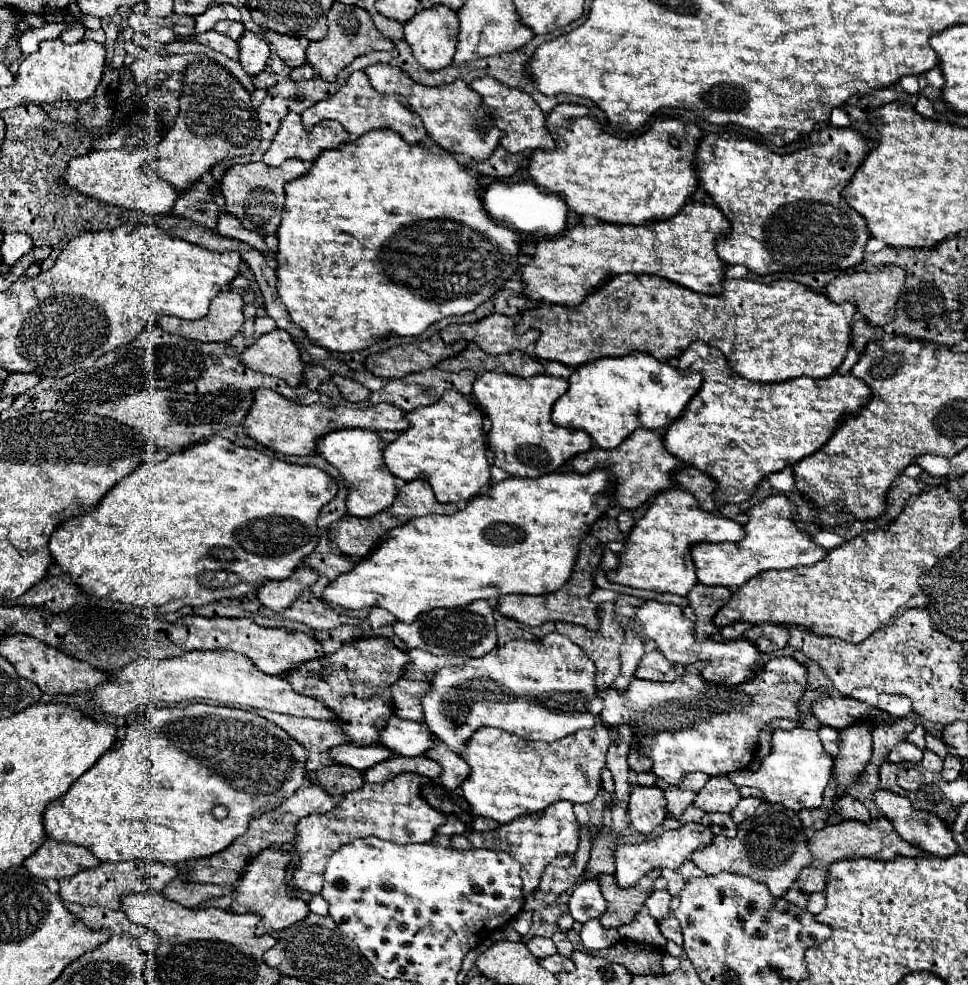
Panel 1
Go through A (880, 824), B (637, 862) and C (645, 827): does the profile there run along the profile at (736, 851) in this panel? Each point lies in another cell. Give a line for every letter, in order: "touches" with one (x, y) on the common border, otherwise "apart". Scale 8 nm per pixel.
A: touches (810, 852)
B: touches (703, 849)
C: apart

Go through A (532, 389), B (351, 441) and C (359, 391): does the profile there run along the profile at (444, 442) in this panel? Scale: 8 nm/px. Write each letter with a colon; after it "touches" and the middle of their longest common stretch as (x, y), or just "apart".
A: touches (478, 408)
B: touches (385, 463)
C: apart

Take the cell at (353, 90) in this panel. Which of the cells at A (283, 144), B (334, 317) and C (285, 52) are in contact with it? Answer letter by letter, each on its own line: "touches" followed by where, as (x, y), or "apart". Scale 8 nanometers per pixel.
A: touches (322, 120)
B: touches (395, 132)
C: apart

